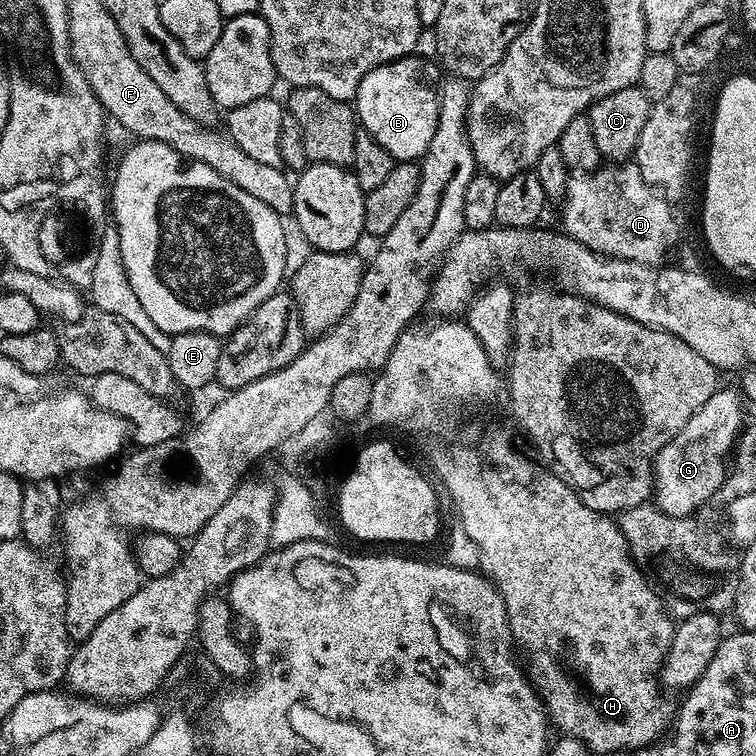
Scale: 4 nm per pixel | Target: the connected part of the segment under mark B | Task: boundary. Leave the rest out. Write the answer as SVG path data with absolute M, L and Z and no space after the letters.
M420 54L403 56L389 64L380 64L368 71L356 91L354 111L358 117L359 127L369 132L379 144L386 146L386 150L390 150L390 154L397 162L419 161L427 153L430 138L434 138L440 113L438 85L442 80L442 72L433 61L432 64L428 60L423 60Z

